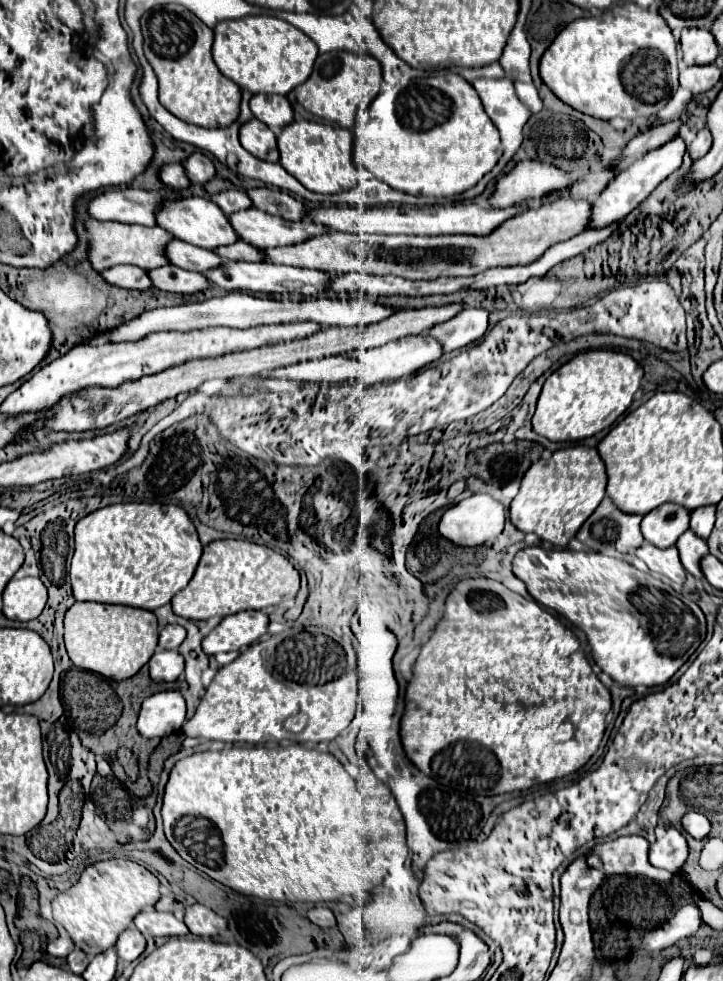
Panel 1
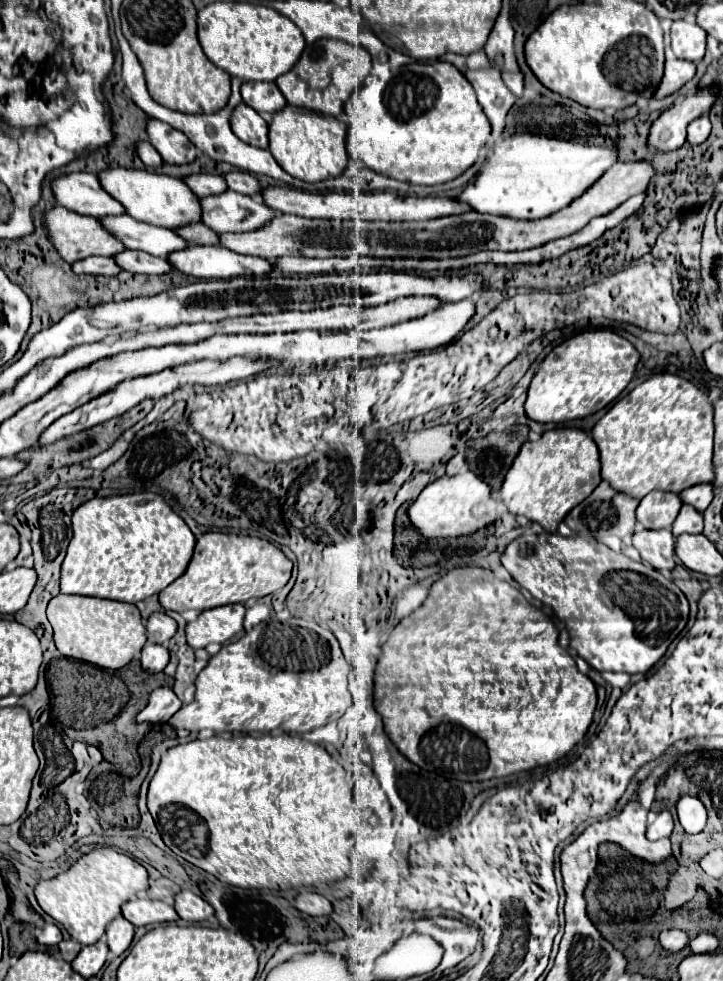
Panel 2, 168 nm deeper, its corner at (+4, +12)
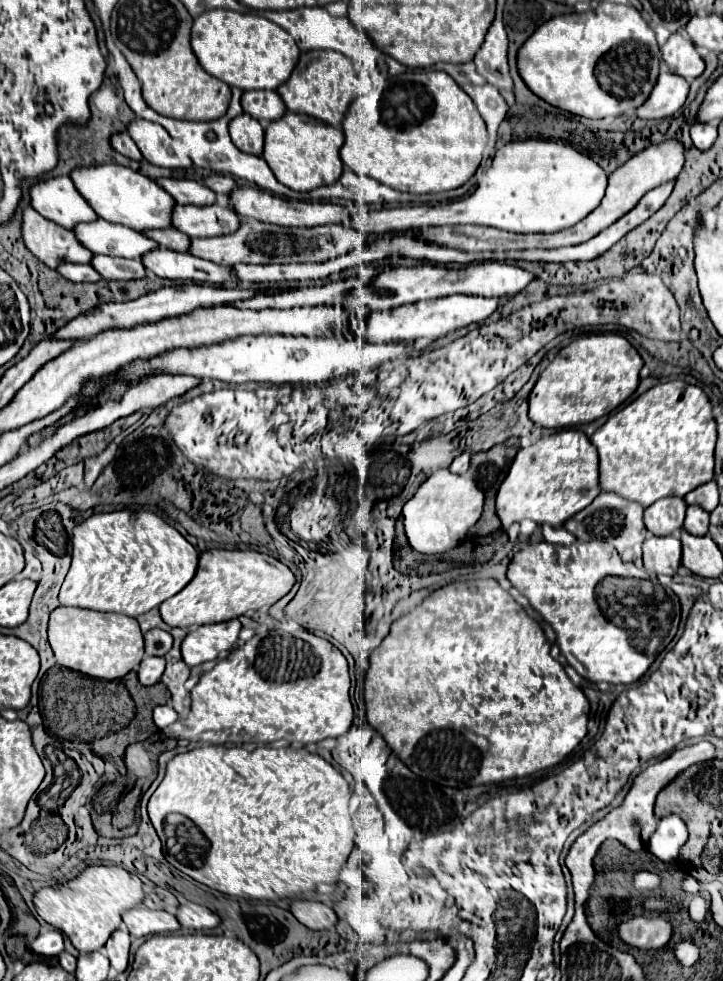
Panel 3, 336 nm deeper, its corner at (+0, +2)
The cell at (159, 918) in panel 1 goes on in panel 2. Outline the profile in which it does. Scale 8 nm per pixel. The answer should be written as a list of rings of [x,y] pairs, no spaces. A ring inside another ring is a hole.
[[[133,899],[133,901],[127,901],[123,905],[121,913],[135,927],[151,925],[151,923],[171,923],[171,921],[179,919],[177,911],[171,905],[167,905],[163,901],[153,901],[153,899]]]

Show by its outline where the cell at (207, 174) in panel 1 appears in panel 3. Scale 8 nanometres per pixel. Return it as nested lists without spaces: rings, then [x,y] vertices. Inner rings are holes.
[[[135,119],[129,123],[127,133],[133,137],[143,157],[157,165],[169,169],[187,169],[193,165],[189,159],[189,149],[183,143],[177,143],[161,125],[149,123],[145,119]]]

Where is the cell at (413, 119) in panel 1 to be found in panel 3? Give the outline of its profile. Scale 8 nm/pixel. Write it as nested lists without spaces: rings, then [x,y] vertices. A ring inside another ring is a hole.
[[[405,71],[391,77],[383,89],[357,97],[343,119],[345,143],[341,159],[357,175],[365,175],[405,193],[439,193],[467,183],[481,163],[487,129],[475,103],[443,71]]]

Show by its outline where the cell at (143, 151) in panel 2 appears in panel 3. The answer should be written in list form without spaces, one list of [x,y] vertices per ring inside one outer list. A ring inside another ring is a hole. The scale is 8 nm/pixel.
[[[117,133],[117,135],[113,135],[111,145],[113,145],[113,149],[117,149],[121,155],[125,155],[125,157],[129,157],[129,159],[143,161],[143,155],[141,155],[139,147],[133,143],[133,139],[131,139],[127,133]]]

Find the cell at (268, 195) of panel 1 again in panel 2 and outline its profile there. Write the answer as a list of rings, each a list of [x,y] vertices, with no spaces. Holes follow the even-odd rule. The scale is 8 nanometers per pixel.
[[[231,171],[231,173],[225,173],[223,179],[225,179],[225,183],[231,191],[237,191],[237,193],[243,193],[243,195],[249,195],[249,197],[257,197],[257,193],[261,193],[259,181],[249,173]]]

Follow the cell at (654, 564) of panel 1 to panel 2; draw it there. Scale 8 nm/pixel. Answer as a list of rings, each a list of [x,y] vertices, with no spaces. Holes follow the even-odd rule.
[[[641,529],[633,535],[633,547],[641,553],[641,559],[657,569],[675,567],[675,541],[669,529]]]

